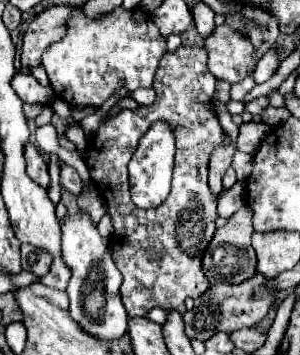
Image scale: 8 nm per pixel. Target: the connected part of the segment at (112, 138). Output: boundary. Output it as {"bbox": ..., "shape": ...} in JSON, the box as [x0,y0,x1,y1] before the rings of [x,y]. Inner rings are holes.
{"bbox":[85,46,223,316],"shape":[[[179,46],[175,52],[167,52],[161,58],[157,78],[155,78],[155,92],[157,98],[151,106],[139,106],[137,110],[121,110],[117,116],[109,118],[105,126],[99,128],[99,132],[91,138],[87,146],[85,164],[89,168],[91,178],[95,180],[99,192],[103,192],[103,198],[107,202],[107,212],[113,216],[115,234],[113,234],[113,258],[117,268],[123,274],[123,286],[121,286],[121,298],[123,306],[129,316],[145,316],[151,308],[165,308],[165,310],[177,310],[179,314],[185,312],[185,298],[199,298],[209,290],[209,282],[203,276],[201,270],[201,258],[215,234],[215,218],[217,218],[217,196],[209,190],[207,184],[207,170],[209,170],[209,156],[215,146],[223,146],[223,128],[219,124],[219,118],[215,110],[211,108],[213,94],[215,94],[215,82],[217,78],[207,70],[207,50],[205,46]],[[165,118],[177,138],[177,158],[175,158],[175,170],[173,170],[173,184],[171,194],[167,200],[151,210],[137,208],[131,202],[129,194],[128,163],[136,150],[139,138],[147,132],[147,128],[155,122]]]}

